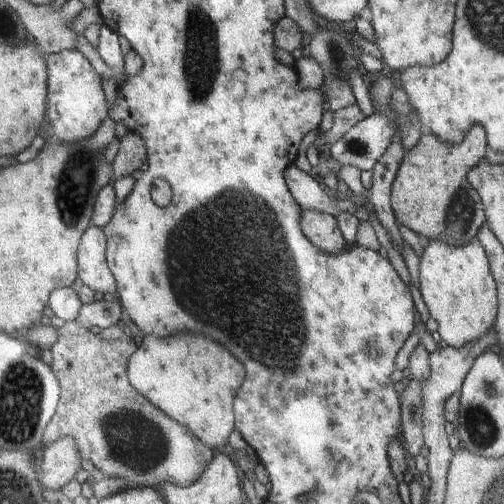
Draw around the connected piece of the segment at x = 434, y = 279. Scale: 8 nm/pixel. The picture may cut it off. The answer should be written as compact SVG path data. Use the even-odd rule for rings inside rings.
M429 239L419 259L418 290L429 316L437 322L437 334L447 347L461 348L481 338L494 326L497 314L495 283L480 244L450 247Z

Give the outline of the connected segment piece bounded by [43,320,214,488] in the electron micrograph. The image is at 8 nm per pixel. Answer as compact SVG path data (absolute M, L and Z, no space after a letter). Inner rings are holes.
M66 321L61 328L58 329L59 340L58 343L52 349L53 360L55 360L55 370L61 372L61 386L65 388L65 396L61 398L61 408L57 410L57 416L53 416L53 424L49 424L49 428L45 430L45 444L48 446L51 442L59 440L59 438L65 438L65 436L73 436L79 447L82 458L91 460L92 464L97 470L97 474L109 477L123 477L129 479L134 486L139 487L154 487L157 488L163 483L171 483L180 487L189 486L192 482L195 482L200 478L200 474L205 470L205 467L211 462L214 451L205 446L201 440L197 438L185 425L173 420L166 412L163 412L160 408L157 408L156 404L153 404L144 394L141 394L129 380L128 377L128 362L133 353L137 352L138 344L131 338L122 328L117 325L102 329L101 333L93 334L91 329L85 328L75 321Z

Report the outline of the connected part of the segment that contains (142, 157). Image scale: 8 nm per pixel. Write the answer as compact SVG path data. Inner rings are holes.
M128 128L119 142L119 150L112 162L114 180L128 177L133 172L144 169L147 162L148 148L144 138L136 132L135 128Z

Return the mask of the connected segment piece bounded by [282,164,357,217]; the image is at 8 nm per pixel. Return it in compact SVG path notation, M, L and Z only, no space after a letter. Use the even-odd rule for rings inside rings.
M293 164L284 168L282 177L291 196L303 210L319 211L333 217L341 210L349 214L357 212L357 199L334 195Z

